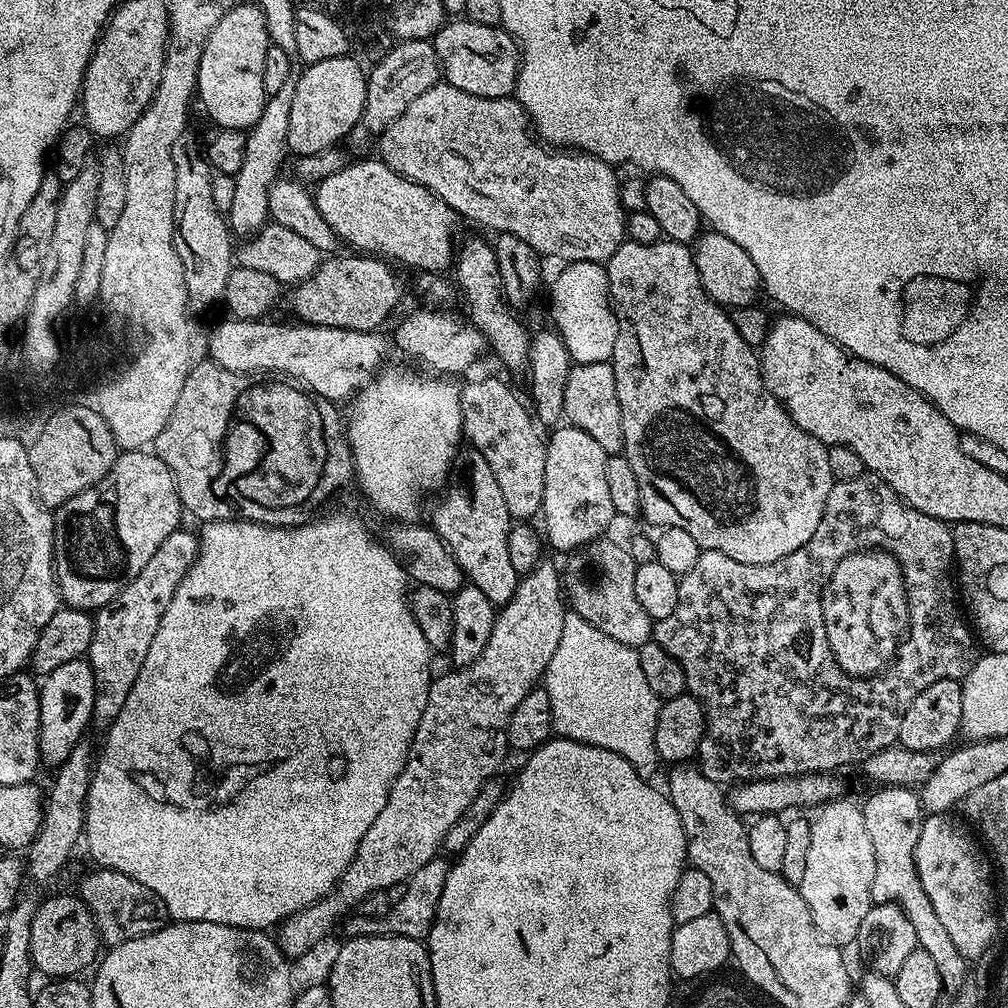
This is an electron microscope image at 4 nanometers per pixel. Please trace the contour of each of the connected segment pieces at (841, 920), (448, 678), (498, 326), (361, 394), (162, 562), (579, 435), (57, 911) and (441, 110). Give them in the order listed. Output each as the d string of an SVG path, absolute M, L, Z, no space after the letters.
M837 798L819 805L817 816L811 817L806 874L798 886L816 931L837 946L851 945L855 941L862 918L873 906L870 885L874 882L874 845L866 831L863 807L844 799Z
M548 558L541 559L530 574L519 577L514 598L510 598L510 602L506 602L497 611L494 630L490 630L490 642L486 642L486 650L482 650L482 654L478 654L478 658L470 662L470 666L448 670L445 676L440 676L437 680L435 677L429 683L426 710L422 710L422 718L418 718L418 730L414 730L404 769L396 775L396 781L386 798L386 806L382 806L382 814L378 814L378 818L374 818L374 823L370 825L370 830L366 830L350 866L340 875L339 882L327 896L298 910L292 916L287 916L279 925L278 943L285 956L295 958L306 955L335 926L336 919L338 924L341 917L359 906L366 894L380 894L390 886L403 884L410 878L410 874L414 874L414 870L437 859L450 826L462 817L462 810L470 805L485 782L499 773L496 771L499 770L504 755L509 755L510 714L514 714L518 702L522 702L522 698L526 698L526 694L541 683L545 670L550 666L550 658L554 658L554 650L558 648L558 641L562 638L565 611L561 573Z
M472 236L468 241L459 245L454 256L454 273L456 284L468 303L467 319L480 332L484 333L487 347L509 368L516 372L528 363L528 352L532 349L532 336L524 329L524 324L519 320L507 300L504 299L502 290L502 274L498 274L498 258L496 249L480 236Z
M392 372L389 376L381 375L375 382L365 384L351 401L352 421L346 424L346 439L352 451L355 483L360 483L365 498L382 515L392 516L388 518L396 522L412 522L417 519L420 499L427 492L439 493L449 483L454 461L462 448L464 427L460 413L460 388L448 381L451 379L437 378L432 374L423 375Z
M184 531L170 534L170 538L154 550L150 562L138 570L135 578L95 613L94 636L90 638L86 659L94 674L96 691L92 719L100 730L107 730L114 718L118 718L118 710L122 710L122 702L126 702L126 694L130 694L130 686L134 686L138 670L142 670L150 642L154 642L154 634L158 634L162 614L166 614L166 606L170 606L170 598L174 598L174 590L178 590L178 582L182 582L196 561L200 549L197 533Z
M557 427L557 432L546 440L546 490L542 509L542 532L549 545L552 543L563 554L571 554L585 544L601 539L607 533L604 531L614 521L614 513L606 483L609 453L604 452L602 446L598 446L598 442L594 442L594 438L586 434L586 430L563 427Z
M79 895L52 896L48 901L41 903L36 909L32 925L30 926L29 954L32 959L32 967L37 973L48 976L44 978L76 978L81 975L83 968L91 969L97 963L98 953L101 951L102 941L100 931L96 929L94 918L90 910L85 906Z
M438 82L434 86L430 86L430 90L426 90L424 94L418 94L418 98L414 98L414 102L410 102L410 106L406 106L406 110L402 110L400 117L389 128L385 128L380 133L378 156L386 166L390 166L390 170L394 170L398 175L404 176L415 184L426 186L426 190L430 190L435 196L442 198L442 202L446 202L446 206L450 206L463 219L465 216L466 219L473 220L474 223L481 224L484 228L493 228L493 233L496 234L501 232L515 234L517 238L522 238L522 242L531 246L535 252L539 252L541 257L557 256L560 262L573 260L589 260L595 264L606 262L612 257L614 250L618 250L618 246L623 244L626 239L624 231L626 207L624 208L623 202L620 201L620 188L616 185L617 169L604 160L592 156L589 152L549 146L537 139L529 131L529 128L528 115L515 98L506 96L502 98L478 98L474 94L466 94L466 90L458 90L458 86L450 86L447 82Z

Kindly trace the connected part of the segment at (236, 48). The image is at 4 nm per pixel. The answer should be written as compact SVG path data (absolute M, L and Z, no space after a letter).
M238 2L225 14L210 34L202 50L202 62L198 66L196 96L198 104L216 123L217 129L239 128L247 130L262 118L264 87L262 69L266 63L266 50L270 41L266 30L266 18L255 3Z

